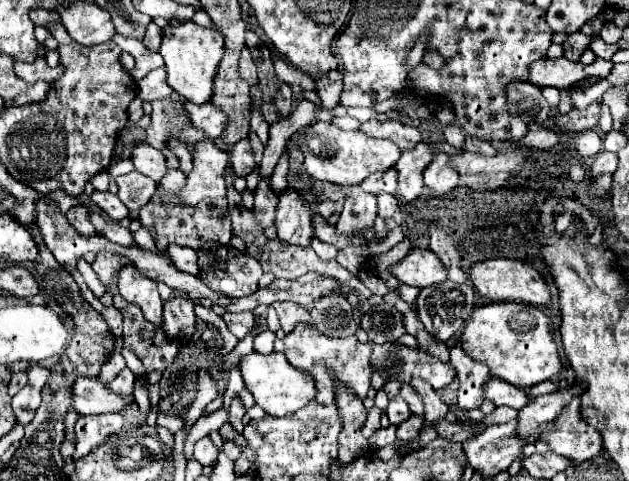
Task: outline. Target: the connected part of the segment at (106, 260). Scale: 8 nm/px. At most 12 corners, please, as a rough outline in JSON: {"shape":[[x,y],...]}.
{"shape":[[100,251],[92,269],[104,287],[126,259],[116,253]]}

